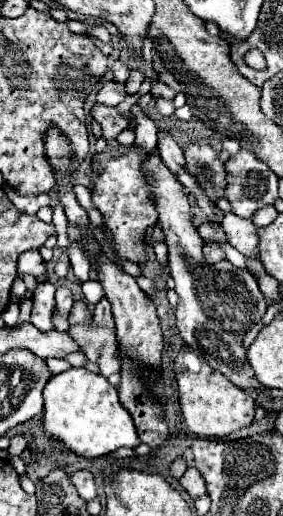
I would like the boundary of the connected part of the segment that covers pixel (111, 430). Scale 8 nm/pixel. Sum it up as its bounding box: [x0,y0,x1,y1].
[43,368,139,458]

